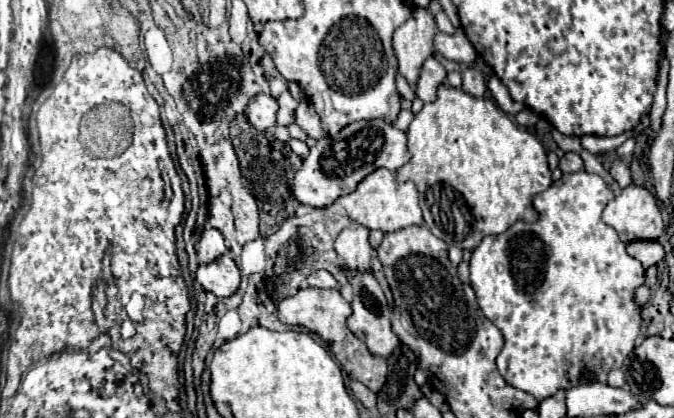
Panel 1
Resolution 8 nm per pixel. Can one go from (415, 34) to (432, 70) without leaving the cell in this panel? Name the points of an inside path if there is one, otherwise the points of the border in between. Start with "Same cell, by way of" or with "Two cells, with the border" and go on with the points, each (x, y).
Two cells, with the border (414, 87), (418, 82), (420, 71), (423, 67), (423, 64), (425, 63), (425, 60), (427, 60), (427, 58), (430, 58), (431, 56), (434, 56)

